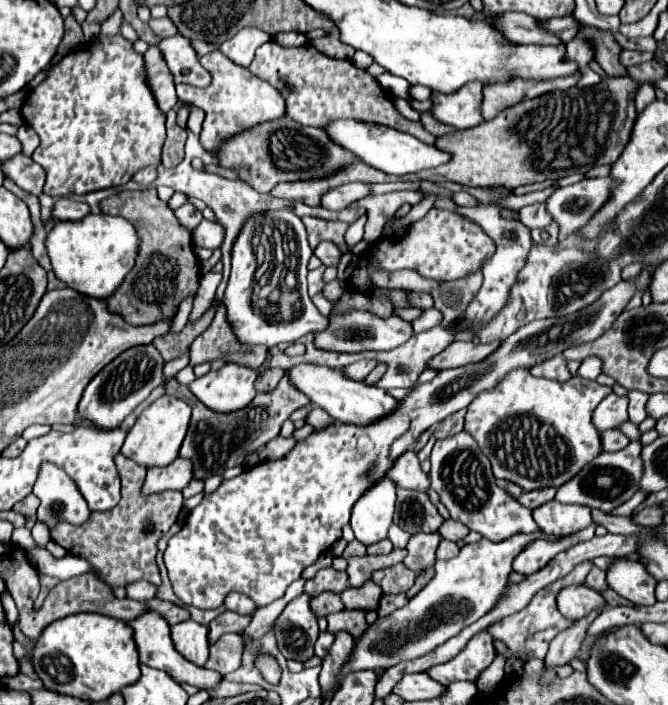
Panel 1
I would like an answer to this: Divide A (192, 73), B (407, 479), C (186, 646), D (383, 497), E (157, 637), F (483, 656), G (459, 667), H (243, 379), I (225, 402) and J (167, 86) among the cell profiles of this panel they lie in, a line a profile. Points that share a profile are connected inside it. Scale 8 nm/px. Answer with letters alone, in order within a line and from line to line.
A
B
C
D
E
F G
H I
J

